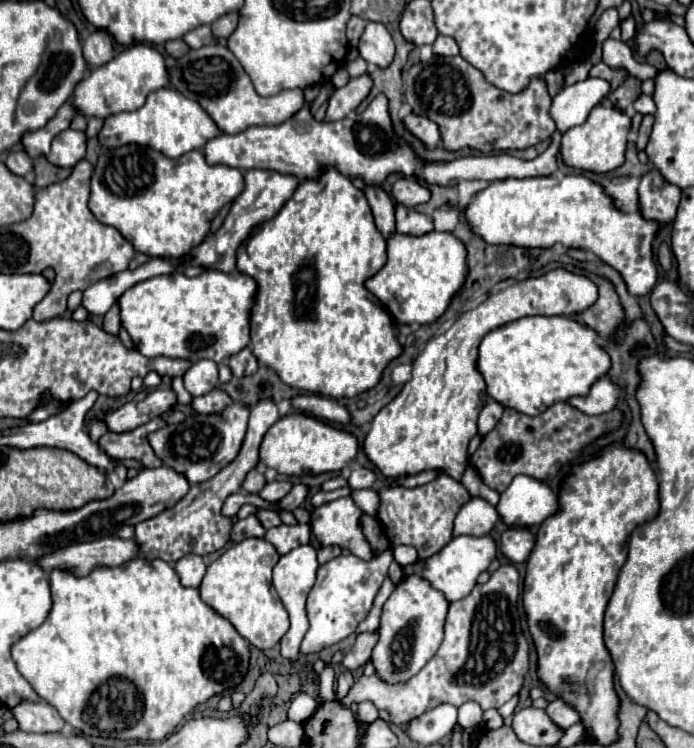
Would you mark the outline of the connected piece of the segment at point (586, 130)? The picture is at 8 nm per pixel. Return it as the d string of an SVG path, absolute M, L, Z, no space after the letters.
M597 105L589 113L587 121L583 125L577 125L563 133L561 139L561 157L563 163L575 169L593 171L593 173L609 173L625 161L625 147L627 147L627 135L629 135L631 119L627 113L611 107L611 105Z

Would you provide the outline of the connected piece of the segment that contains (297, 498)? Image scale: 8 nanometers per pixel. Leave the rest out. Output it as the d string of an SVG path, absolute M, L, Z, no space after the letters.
M293 485L293 489L277 503L277 507L279 507L279 509L285 509L285 511L297 509L297 507L305 501L307 491L309 491L309 489L307 489L305 485Z

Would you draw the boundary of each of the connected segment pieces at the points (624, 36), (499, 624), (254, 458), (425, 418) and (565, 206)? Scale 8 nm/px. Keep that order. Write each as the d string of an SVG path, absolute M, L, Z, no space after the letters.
M631 14L627 19L620 23L621 40L627 42L632 39L636 33L636 21Z
M509 563L501 565L485 585L475 585L467 597L451 603L449 613L447 613L447 623L445 623L445 639L443 639L439 651L429 659L429 663L413 679L409 679L405 683L389 685L377 673L371 677L363 675L359 681L355 681L349 695L341 703L345 707L349 707L351 703L361 703L367 699L367 701L375 703L377 709L385 709L389 713L389 723L393 723L401 731L405 731L405 727L407 727L407 723L411 723L411 719L423 715L425 711L429 711L441 703L451 703L451 705L459 707L467 701L475 701L481 705L483 711L499 709L505 701L509 701L511 697L515 697L519 693L519 689L523 687L523 677L529 669L529 645L521 633L519 619L515 617L517 597L519 597L519 573Z
M271 399L259 401L251 409L249 429L247 429L247 435L245 435L245 441L243 441L243 447L241 447L237 459L231 461L227 467L223 467L213 479L191 485L189 493L173 509L165 509L157 517L135 525L135 537L133 539L135 539L137 547L141 547L141 555L145 559L163 559L163 561L173 565L183 555L189 555L189 553L207 555L207 553L213 553L213 551L221 549L229 541L229 533L231 533L233 523L231 523L229 517L221 515L223 501L229 495L241 491L243 479L259 463L259 445L263 441L263 435L267 433L267 429L277 419L279 419L279 411L277 411L275 403Z
M553 269L541 277L529 277L523 281L515 281L509 287L491 293L485 303L479 307L467 311L457 319L443 335L433 337L421 355L413 361L413 375L405 383L403 391L387 405L383 407L377 417L371 423L371 431L367 433L367 439L363 443L365 455L375 463L375 467L387 477L387 479L399 479L407 475L417 475L425 469L441 469L453 479L461 479L465 467L467 467L467 445L473 435L477 435L477 417L481 409L485 407L489 395L485 391L485 381L481 373L477 371L477 349L481 339L511 321L517 321L521 317L529 315L579 315L585 309L589 309L597 301L597 285L585 277L575 275L567 269Z
M585 175L493 181L477 191L473 201L463 207L459 215L469 223L471 231L489 245L553 247L561 243L567 249L589 249L621 273L633 297L647 295L657 283L657 267L651 251L657 223L647 221L639 211L619 211L605 195L603 187Z

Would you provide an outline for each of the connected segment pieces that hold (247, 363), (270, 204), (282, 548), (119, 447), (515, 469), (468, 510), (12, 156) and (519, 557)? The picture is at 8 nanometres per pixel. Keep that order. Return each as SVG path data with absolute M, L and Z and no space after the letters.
M245 347L243 351L239 351L237 355L233 355L229 359L229 367L231 367L235 377L245 377L247 373L255 373L257 371L257 359L251 353L251 349Z
M249 169L245 171L245 191L233 201L229 215L225 217L221 229L213 235L209 235L191 255L193 259L185 265L201 265L203 269L217 269L231 273L235 271L235 259L237 259L237 247L247 239L247 235L253 231L253 227L265 223L265 219L273 219L277 211L289 201L289 195L297 189L299 181L291 175L281 175L277 171L263 171L263 169Z
M299 523L297 525L279 525L265 533L265 539L277 549L279 555L285 555L299 545L307 545L309 537L311 537L309 525L299 525Z
M161 417L151 419L149 423L137 427L135 431L127 431L127 433L105 433L99 439L99 447L101 451L105 451L105 455L109 455L111 459L123 461L123 459L139 459L149 467L161 467L161 459L157 459L157 455L153 455L153 449L149 447L149 433L165 427L167 423Z
M555 403L547 411L535 417L523 415L513 409L505 409L501 421L491 433L483 437L479 449L469 457L469 463L479 471L481 479L491 489L503 493L513 481L513 477L521 473L541 481L555 477L565 463L573 461L597 437L617 431L621 423L623 423L621 409L613 409L605 415L595 415L595 417L577 411L569 403Z
M473 497L469 503L461 507L461 511L455 517L455 535L487 535L493 525L497 523L499 515L493 505L489 505L485 499Z
M11 151L5 165L9 167L9 171L13 171L15 175L27 175L33 169L33 159L25 153L25 151Z
M509 527L501 535L501 551L511 563L527 561L533 545L535 545L535 537L525 527Z

